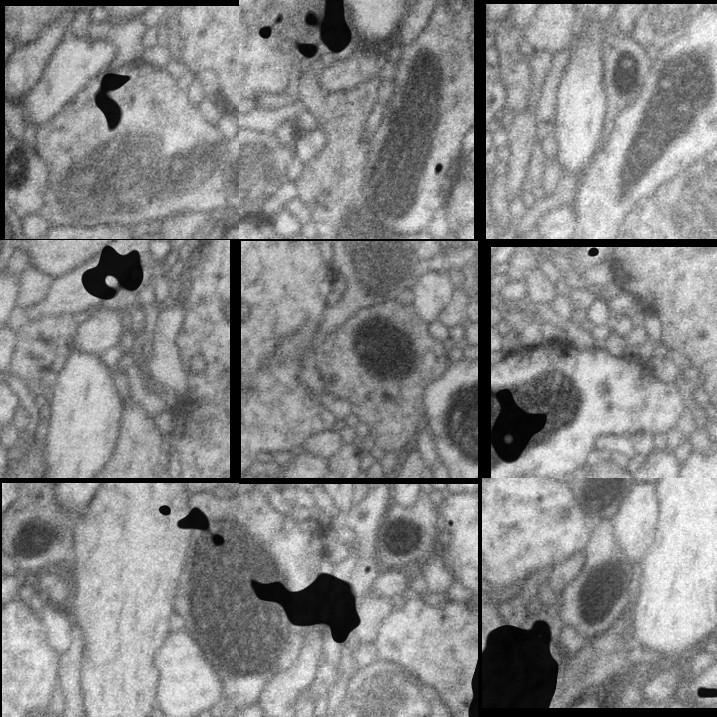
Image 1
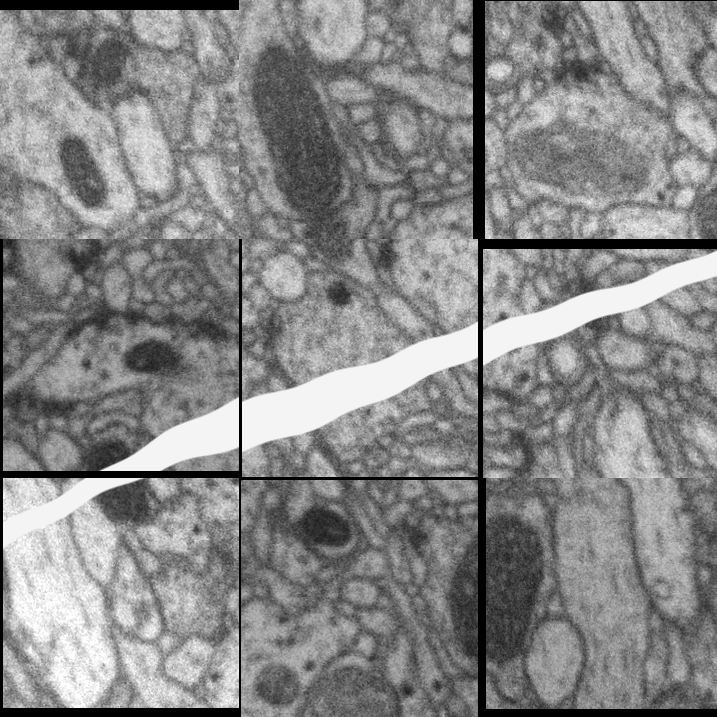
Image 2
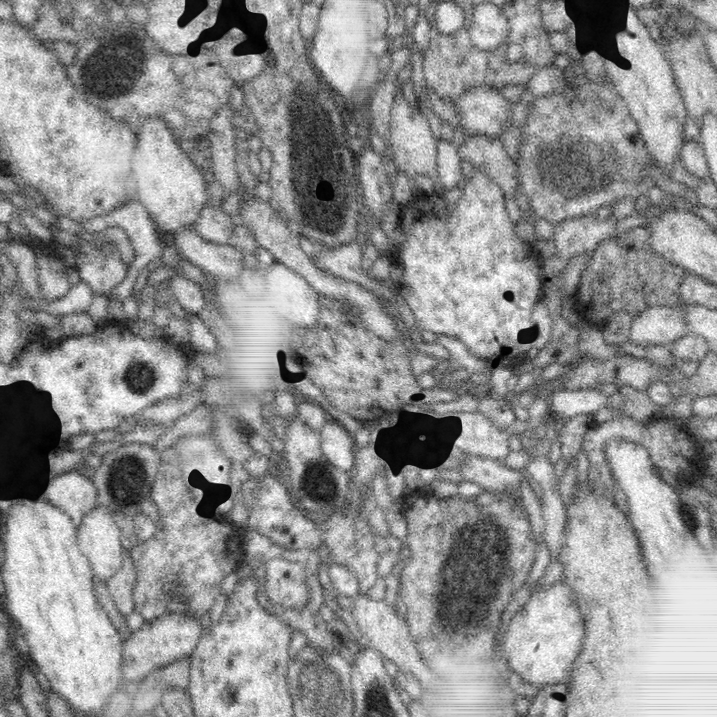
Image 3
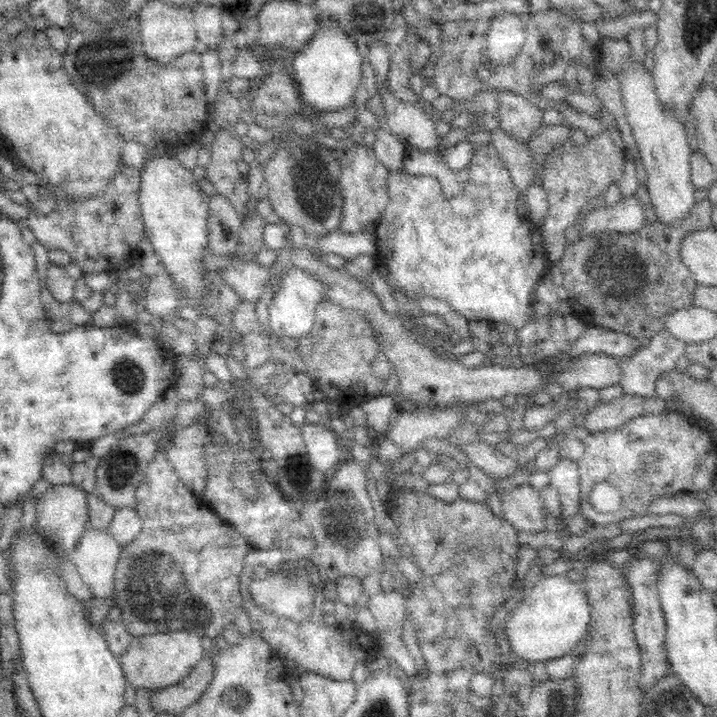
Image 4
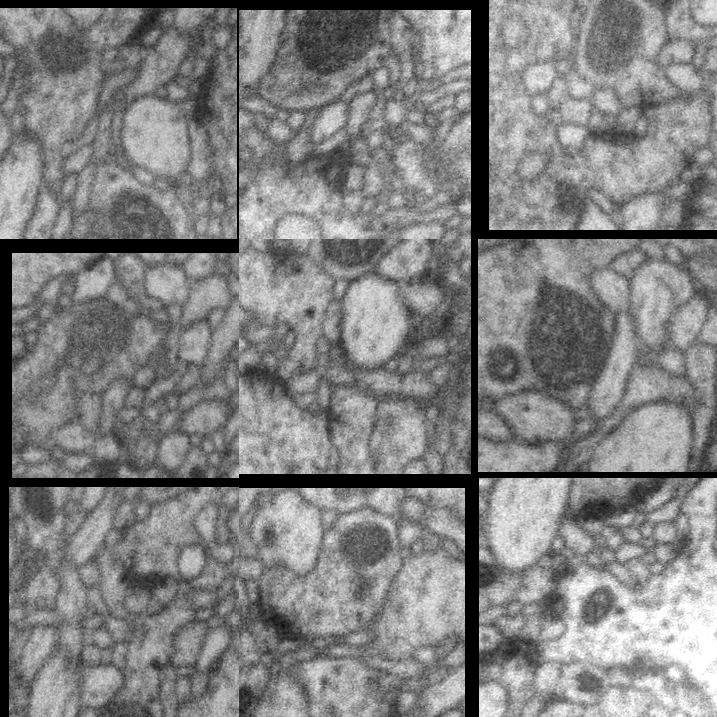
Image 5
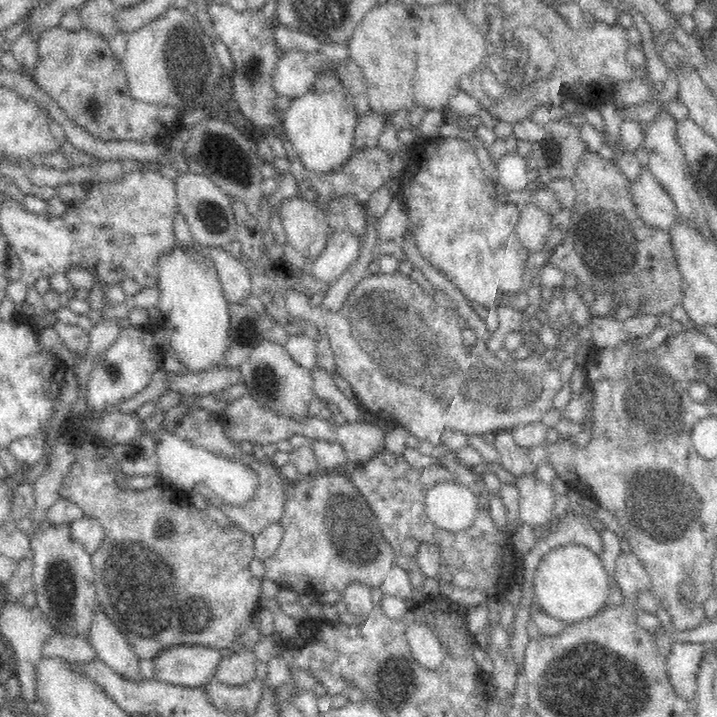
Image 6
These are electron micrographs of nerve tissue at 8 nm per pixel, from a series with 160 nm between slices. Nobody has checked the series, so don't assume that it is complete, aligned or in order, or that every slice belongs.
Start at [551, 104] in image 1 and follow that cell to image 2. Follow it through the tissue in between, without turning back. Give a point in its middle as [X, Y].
[108, 16]

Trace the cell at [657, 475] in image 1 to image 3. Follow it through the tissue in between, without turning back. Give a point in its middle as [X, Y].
[72, 492]

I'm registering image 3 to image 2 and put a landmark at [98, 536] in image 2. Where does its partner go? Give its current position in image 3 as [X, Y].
[99, 535]

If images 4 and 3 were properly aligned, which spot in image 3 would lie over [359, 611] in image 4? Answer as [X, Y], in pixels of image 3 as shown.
[355, 608]

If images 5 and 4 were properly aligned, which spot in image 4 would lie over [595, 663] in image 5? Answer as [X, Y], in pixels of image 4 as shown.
[125, 433]

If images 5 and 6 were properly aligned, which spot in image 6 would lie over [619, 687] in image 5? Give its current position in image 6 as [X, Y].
[98, 468]

